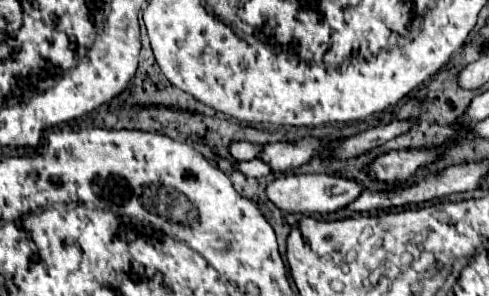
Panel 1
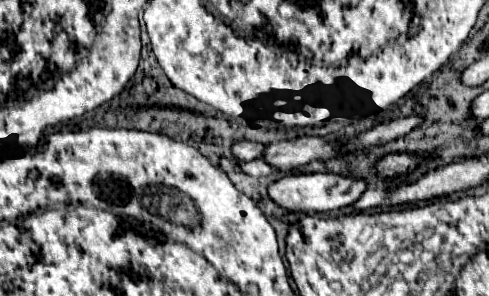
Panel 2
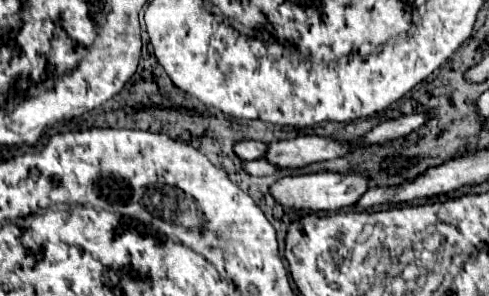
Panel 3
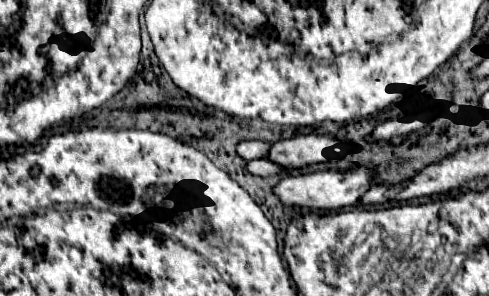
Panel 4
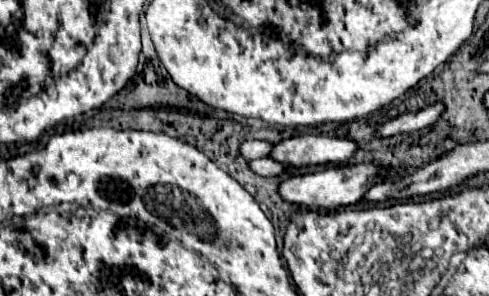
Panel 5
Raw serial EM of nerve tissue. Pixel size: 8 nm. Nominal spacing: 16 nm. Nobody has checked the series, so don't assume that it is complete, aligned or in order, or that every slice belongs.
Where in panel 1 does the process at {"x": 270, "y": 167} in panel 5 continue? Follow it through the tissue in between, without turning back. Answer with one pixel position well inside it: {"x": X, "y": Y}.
{"x": 254, "y": 168}

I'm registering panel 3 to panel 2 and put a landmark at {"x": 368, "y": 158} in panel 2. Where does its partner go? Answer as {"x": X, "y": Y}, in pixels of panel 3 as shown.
{"x": 368, "y": 158}

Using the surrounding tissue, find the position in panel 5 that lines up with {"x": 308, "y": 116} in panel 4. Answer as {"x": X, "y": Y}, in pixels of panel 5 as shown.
{"x": 308, "y": 116}

